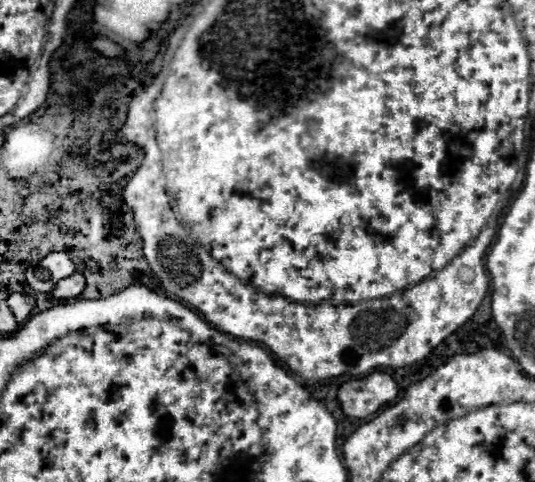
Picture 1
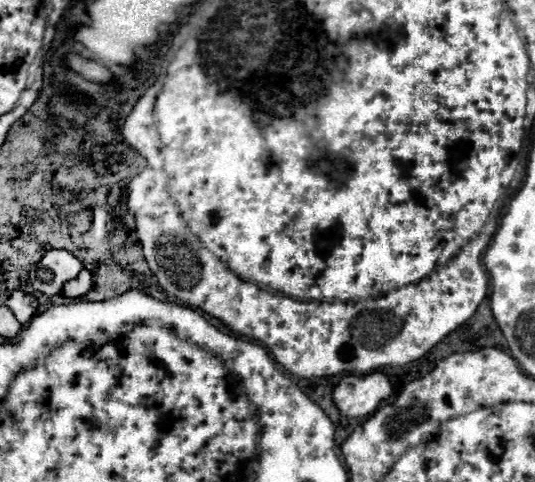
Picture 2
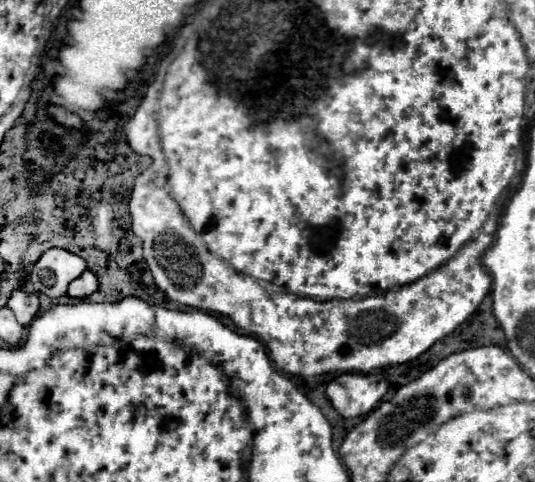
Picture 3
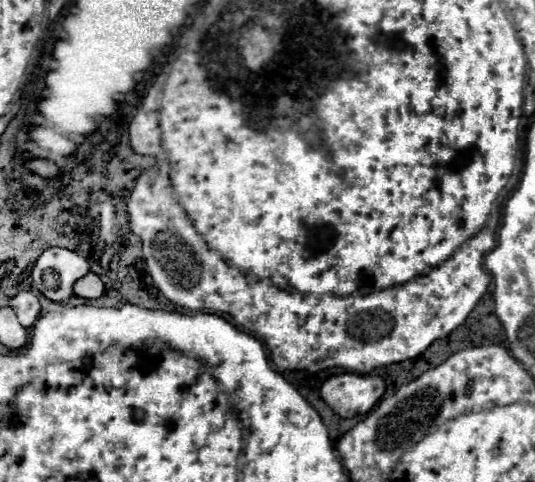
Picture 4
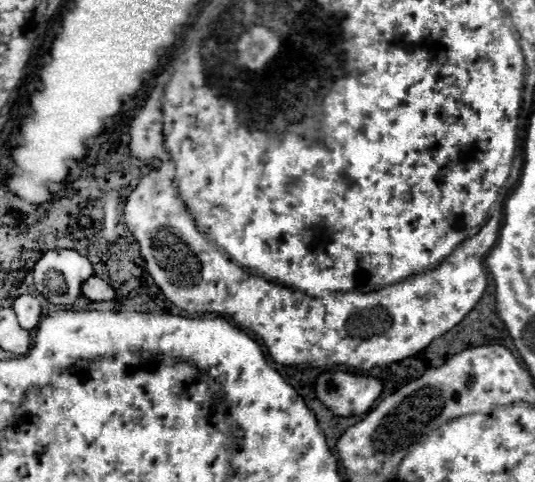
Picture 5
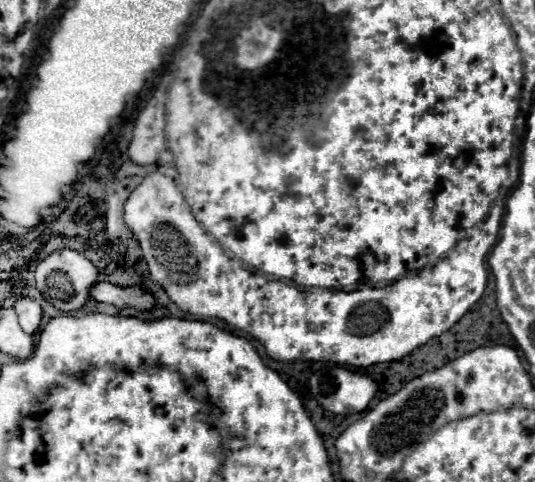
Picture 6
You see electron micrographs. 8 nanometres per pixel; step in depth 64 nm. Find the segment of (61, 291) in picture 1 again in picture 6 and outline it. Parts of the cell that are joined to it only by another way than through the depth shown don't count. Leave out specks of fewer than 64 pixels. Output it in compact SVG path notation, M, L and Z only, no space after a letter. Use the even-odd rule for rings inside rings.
M98 282L94 284L90 294L94 300L112 304L116 308L136 308L140 312L150 312L154 308L154 294L146 292L140 284L122 288L122 286Z

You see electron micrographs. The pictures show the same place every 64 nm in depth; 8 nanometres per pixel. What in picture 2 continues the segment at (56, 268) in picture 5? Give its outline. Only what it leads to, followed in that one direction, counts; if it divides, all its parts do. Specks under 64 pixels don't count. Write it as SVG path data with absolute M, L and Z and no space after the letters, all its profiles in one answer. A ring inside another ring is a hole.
M48 250L38 264L30 268L30 284L46 296L62 294L64 282L76 278L84 264L66 250Z

